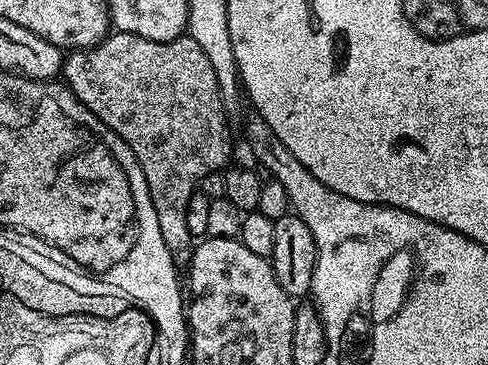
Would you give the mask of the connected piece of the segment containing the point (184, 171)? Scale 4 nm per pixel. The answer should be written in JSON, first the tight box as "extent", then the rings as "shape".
{"extent":[61,31,231,269],"shape":[[[114,31],[107,34],[106,38],[94,47],[71,50],[62,60],[61,78],[66,86],[70,88],[70,92],[91,113],[96,117],[100,117],[100,121],[104,121],[104,125],[108,125],[108,129],[116,132],[128,145],[128,149],[132,149],[136,161],[144,173],[144,181],[148,181],[148,193],[152,197],[152,209],[156,209],[156,221],[160,224],[160,234],[164,237],[164,245],[168,245],[168,253],[172,253],[172,261],[179,269],[189,268],[194,247],[192,246],[190,230],[186,224],[188,201],[199,190],[204,177],[221,172],[231,162],[230,127],[226,124],[228,122],[226,106],[222,104],[222,94],[216,81],[216,72],[212,69],[212,64],[208,62],[208,56],[204,53],[204,49],[200,49],[200,45],[196,45],[196,41],[192,41],[189,34],[181,35],[179,39],[173,39],[172,41],[148,41],[144,37],[136,37],[127,31]]]}

